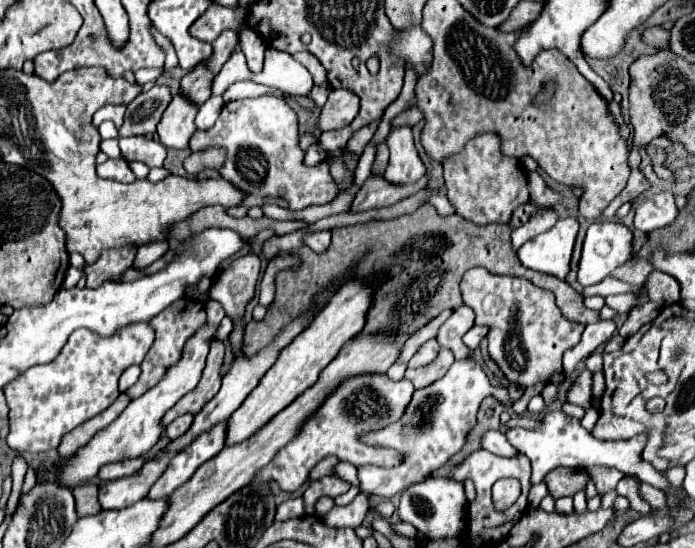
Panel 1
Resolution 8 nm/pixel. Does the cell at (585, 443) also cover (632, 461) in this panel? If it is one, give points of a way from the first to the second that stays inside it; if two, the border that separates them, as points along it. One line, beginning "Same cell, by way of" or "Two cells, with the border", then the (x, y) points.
Same cell, by way of (609, 454)

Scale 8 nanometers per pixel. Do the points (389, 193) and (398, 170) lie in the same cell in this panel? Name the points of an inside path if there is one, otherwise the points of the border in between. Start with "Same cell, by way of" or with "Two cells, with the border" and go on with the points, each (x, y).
Two cells, with the border (382, 174), (388, 182), (399, 185), (417, 182), (420, 178), (427, 175)

